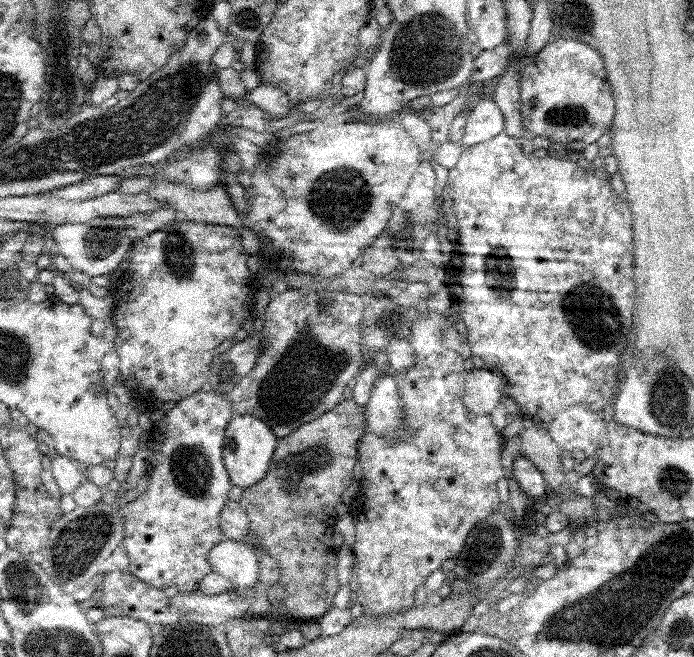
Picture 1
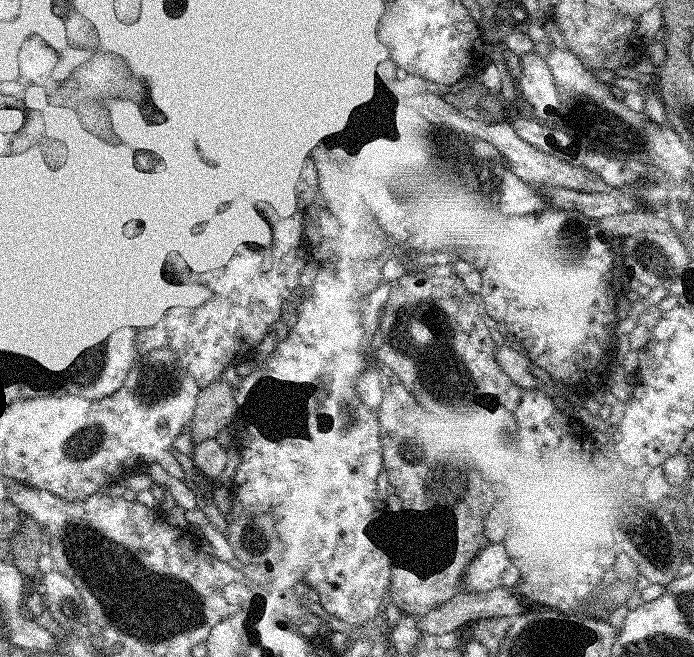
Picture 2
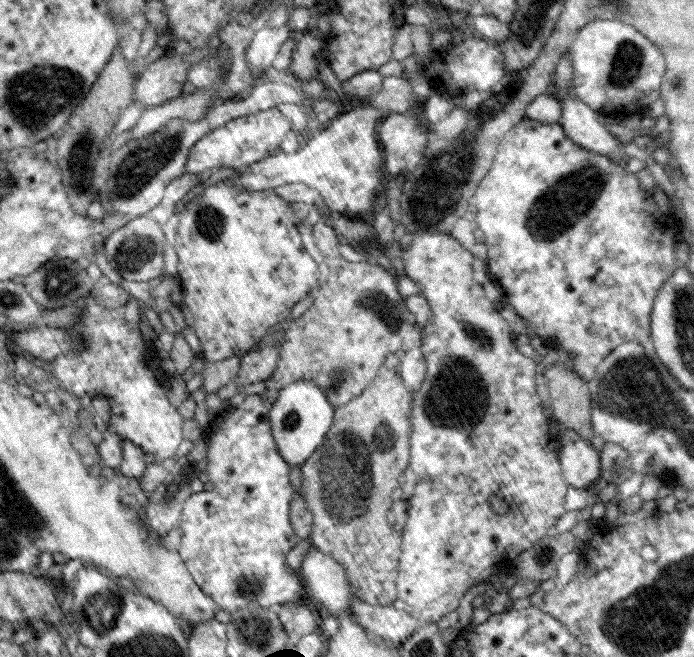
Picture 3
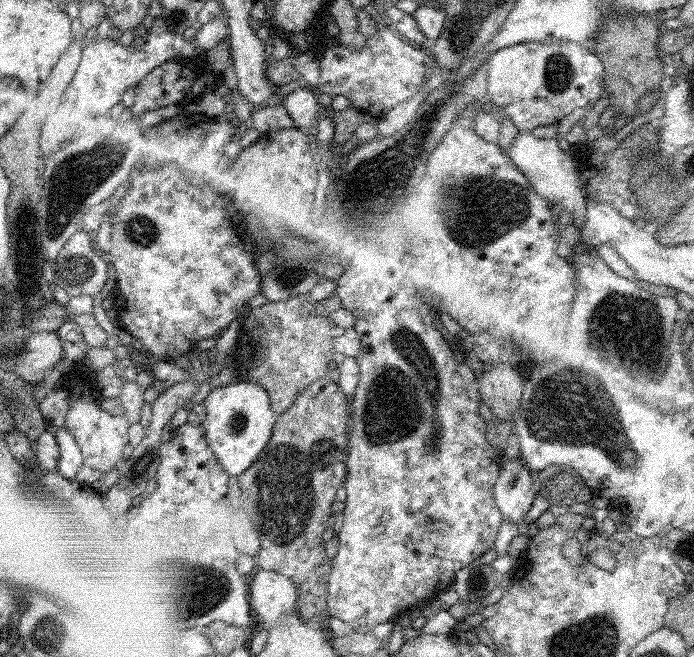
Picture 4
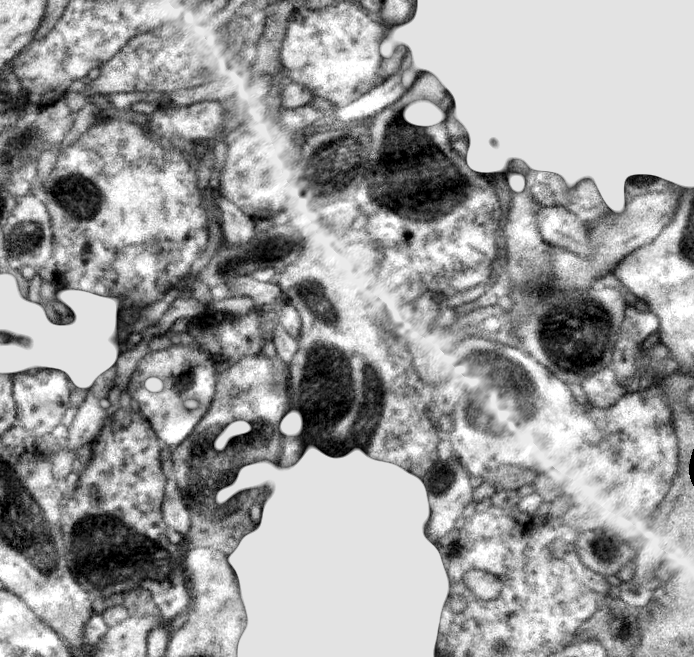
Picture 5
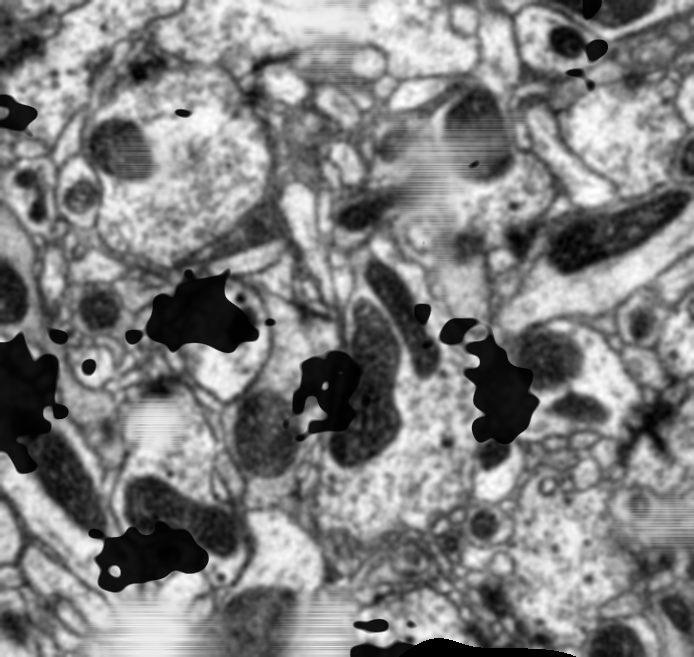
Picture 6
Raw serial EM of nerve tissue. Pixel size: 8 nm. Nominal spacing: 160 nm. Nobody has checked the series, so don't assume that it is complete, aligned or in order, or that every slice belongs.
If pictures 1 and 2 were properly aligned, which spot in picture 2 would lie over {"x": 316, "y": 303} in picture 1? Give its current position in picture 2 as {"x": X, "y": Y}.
{"x": 423, "y": 298}

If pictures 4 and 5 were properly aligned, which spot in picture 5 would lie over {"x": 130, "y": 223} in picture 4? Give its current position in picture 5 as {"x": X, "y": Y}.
{"x": 87, "y": 193}

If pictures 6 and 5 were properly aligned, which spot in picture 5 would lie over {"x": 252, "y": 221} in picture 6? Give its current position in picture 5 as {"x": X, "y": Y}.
{"x": 196, "y": 258}

